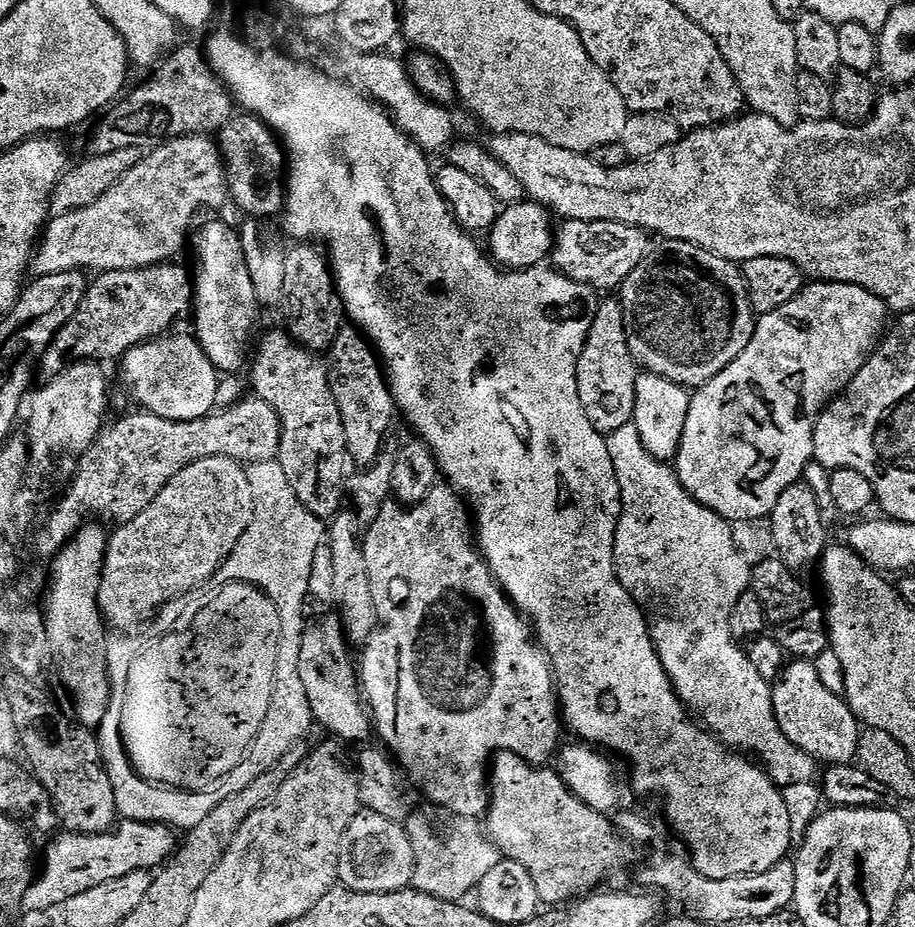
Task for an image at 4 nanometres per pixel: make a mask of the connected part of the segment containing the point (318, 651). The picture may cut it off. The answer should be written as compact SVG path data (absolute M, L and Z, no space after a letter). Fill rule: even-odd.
M331 614L332 616L320 616L317 620L309 619L304 626L304 633L302 634L302 650L301 650L301 658L299 659L299 667L300 678L301 678L301 686L304 688L304 696L309 699L309 704L312 707L312 719L315 721L317 725L320 724L325 728L328 732L333 732L334 735L337 736L340 740L349 740L352 744L358 744L357 746L363 745L365 742L363 740L368 740L371 736L374 736L374 724L370 719L369 713L366 711L365 705L362 703L362 688L358 683L358 668L354 663L354 656L352 660L352 656L348 653L348 648L350 649L350 641L344 631L344 623L340 620L339 615Z

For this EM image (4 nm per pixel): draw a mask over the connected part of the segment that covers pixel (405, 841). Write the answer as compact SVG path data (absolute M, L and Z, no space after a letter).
M367 810L356 813L340 847L338 880L343 887L355 892L401 892L412 884L414 868L414 853L403 823Z

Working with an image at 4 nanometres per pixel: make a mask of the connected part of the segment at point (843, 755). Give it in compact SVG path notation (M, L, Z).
M792 660L785 667L772 688L772 705L782 734L807 756L814 757L817 762L824 763L825 760L828 766L851 764L856 760L861 721L839 695L826 688L813 661Z

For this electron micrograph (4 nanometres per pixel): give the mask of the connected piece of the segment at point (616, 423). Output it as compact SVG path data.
M616 298L601 299L590 326L590 334L582 346L576 371L578 398L582 398L582 410L586 410L586 418L590 418L590 426L594 426L594 430L607 434L632 423L637 375L638 365L632 359L626 342L620 301Z

